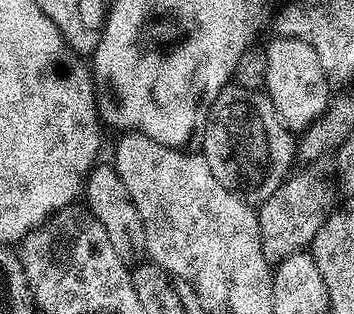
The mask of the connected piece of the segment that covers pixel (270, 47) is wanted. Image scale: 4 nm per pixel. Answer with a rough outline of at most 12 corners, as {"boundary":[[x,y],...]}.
{"boundary":[[277,35],[263,87],[300,134],[328,109],[314,46]]}

